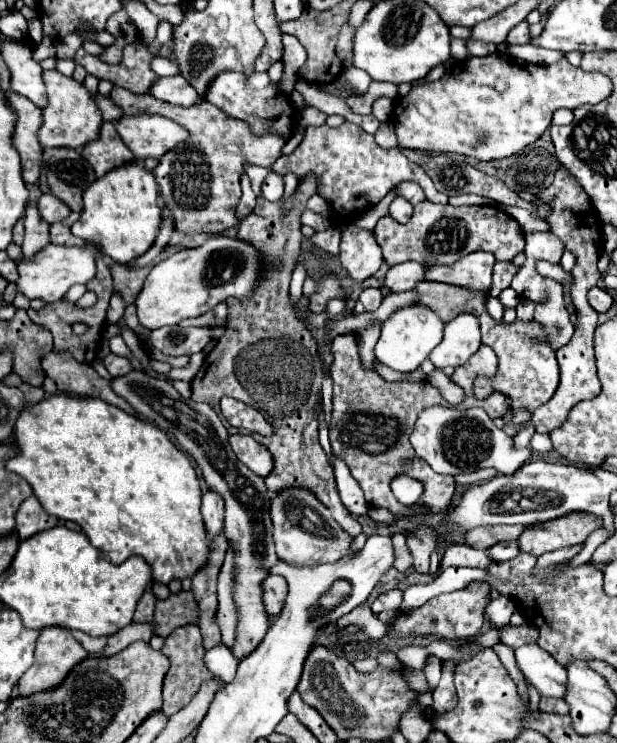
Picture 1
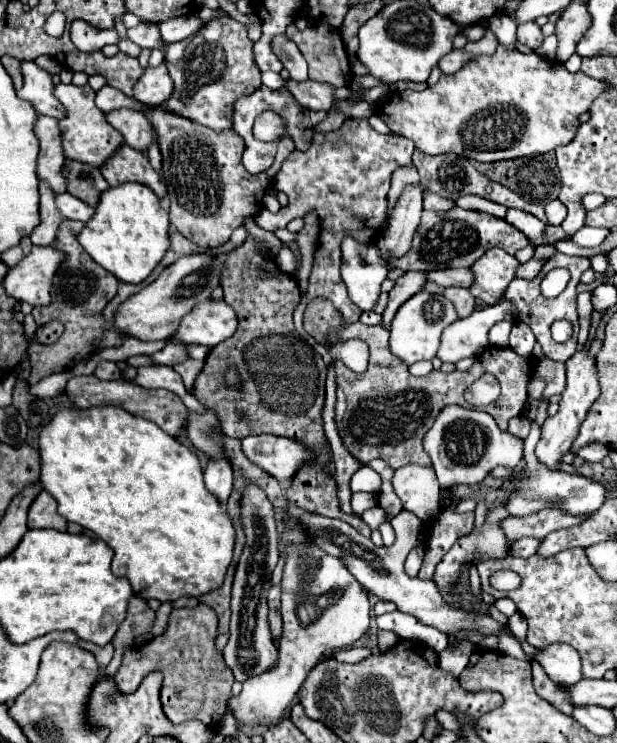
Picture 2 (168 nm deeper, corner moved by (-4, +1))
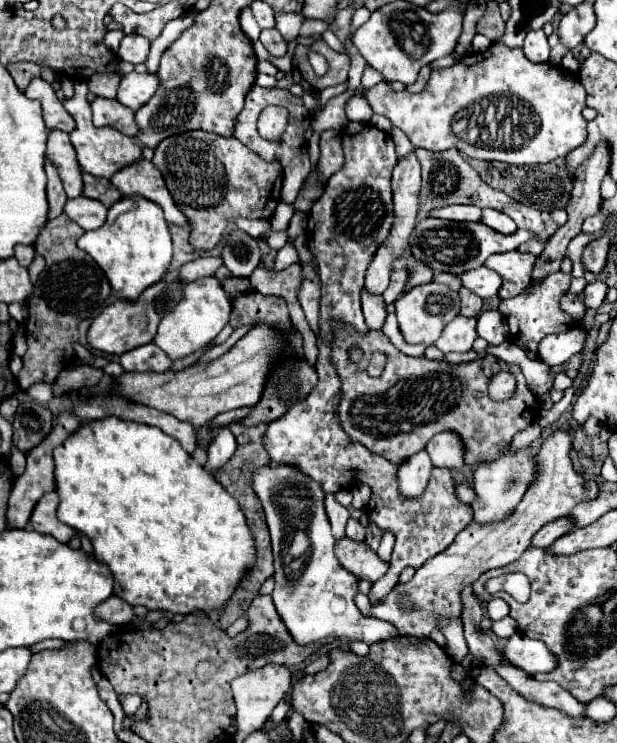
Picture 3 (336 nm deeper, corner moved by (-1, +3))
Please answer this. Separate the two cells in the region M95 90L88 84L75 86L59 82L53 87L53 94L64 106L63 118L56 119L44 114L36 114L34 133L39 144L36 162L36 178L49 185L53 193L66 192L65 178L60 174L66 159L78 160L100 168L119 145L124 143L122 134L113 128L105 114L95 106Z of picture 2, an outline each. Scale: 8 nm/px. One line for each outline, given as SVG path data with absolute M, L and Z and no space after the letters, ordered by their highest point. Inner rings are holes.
M59 82L53 87L55 98L64 106L63 118L58 119L64 156L66 159L78 160L100 168L105 160L119 148L119 145L124 143L124 139L122 134L107 122L105 114L95 106L95 92L89 83L84 86L75 86L72 83Z
M36 114L34 133L39 144L36 162L36 178L49 185L53 193L66 192L65 178L60 174L66 157L58 127L58 119L44 114Z

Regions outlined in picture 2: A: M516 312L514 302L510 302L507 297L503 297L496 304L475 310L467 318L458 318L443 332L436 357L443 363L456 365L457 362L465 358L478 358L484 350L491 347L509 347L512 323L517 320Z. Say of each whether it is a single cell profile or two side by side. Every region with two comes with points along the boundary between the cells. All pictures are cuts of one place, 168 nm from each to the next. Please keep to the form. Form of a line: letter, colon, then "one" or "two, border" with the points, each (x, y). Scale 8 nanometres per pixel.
A: two, border (511, 323), (507, 321), (496, 322), (488, 330), (487, 337), (491, 346)

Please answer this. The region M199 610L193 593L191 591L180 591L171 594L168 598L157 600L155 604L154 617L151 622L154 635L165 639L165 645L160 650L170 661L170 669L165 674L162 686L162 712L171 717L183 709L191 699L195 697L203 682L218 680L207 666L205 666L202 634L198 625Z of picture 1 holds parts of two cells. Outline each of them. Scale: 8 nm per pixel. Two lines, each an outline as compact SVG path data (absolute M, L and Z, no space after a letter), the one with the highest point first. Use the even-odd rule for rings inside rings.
M180 591L168 598L157 600L151 622L154 635L167 638L178 627L198 622L199 610L191 591Z
M198 622L187 623L187 625L178 627L165 638L164 643L165 645L160 651L169 658L170 669L165 674L162 686L162 712L167 717L171 717L190 703L191 699L200 691L203 682L218 680L219 678L205 666L206 650L203 647Z

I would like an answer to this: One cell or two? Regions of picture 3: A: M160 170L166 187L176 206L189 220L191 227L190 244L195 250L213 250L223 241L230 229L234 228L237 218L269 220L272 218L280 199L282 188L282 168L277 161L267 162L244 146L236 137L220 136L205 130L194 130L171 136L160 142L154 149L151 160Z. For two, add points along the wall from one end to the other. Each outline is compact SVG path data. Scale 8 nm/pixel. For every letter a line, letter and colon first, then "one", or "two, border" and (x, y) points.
A: one

